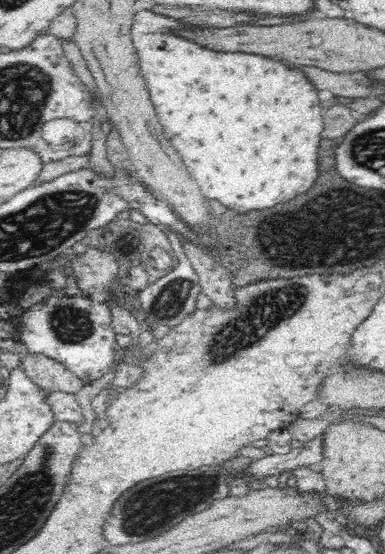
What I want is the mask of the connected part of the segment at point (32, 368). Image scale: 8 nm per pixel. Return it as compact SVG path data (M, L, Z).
M22 353L19 365L36 385L50 392L76 394L85 384L61 363L42 354Z

